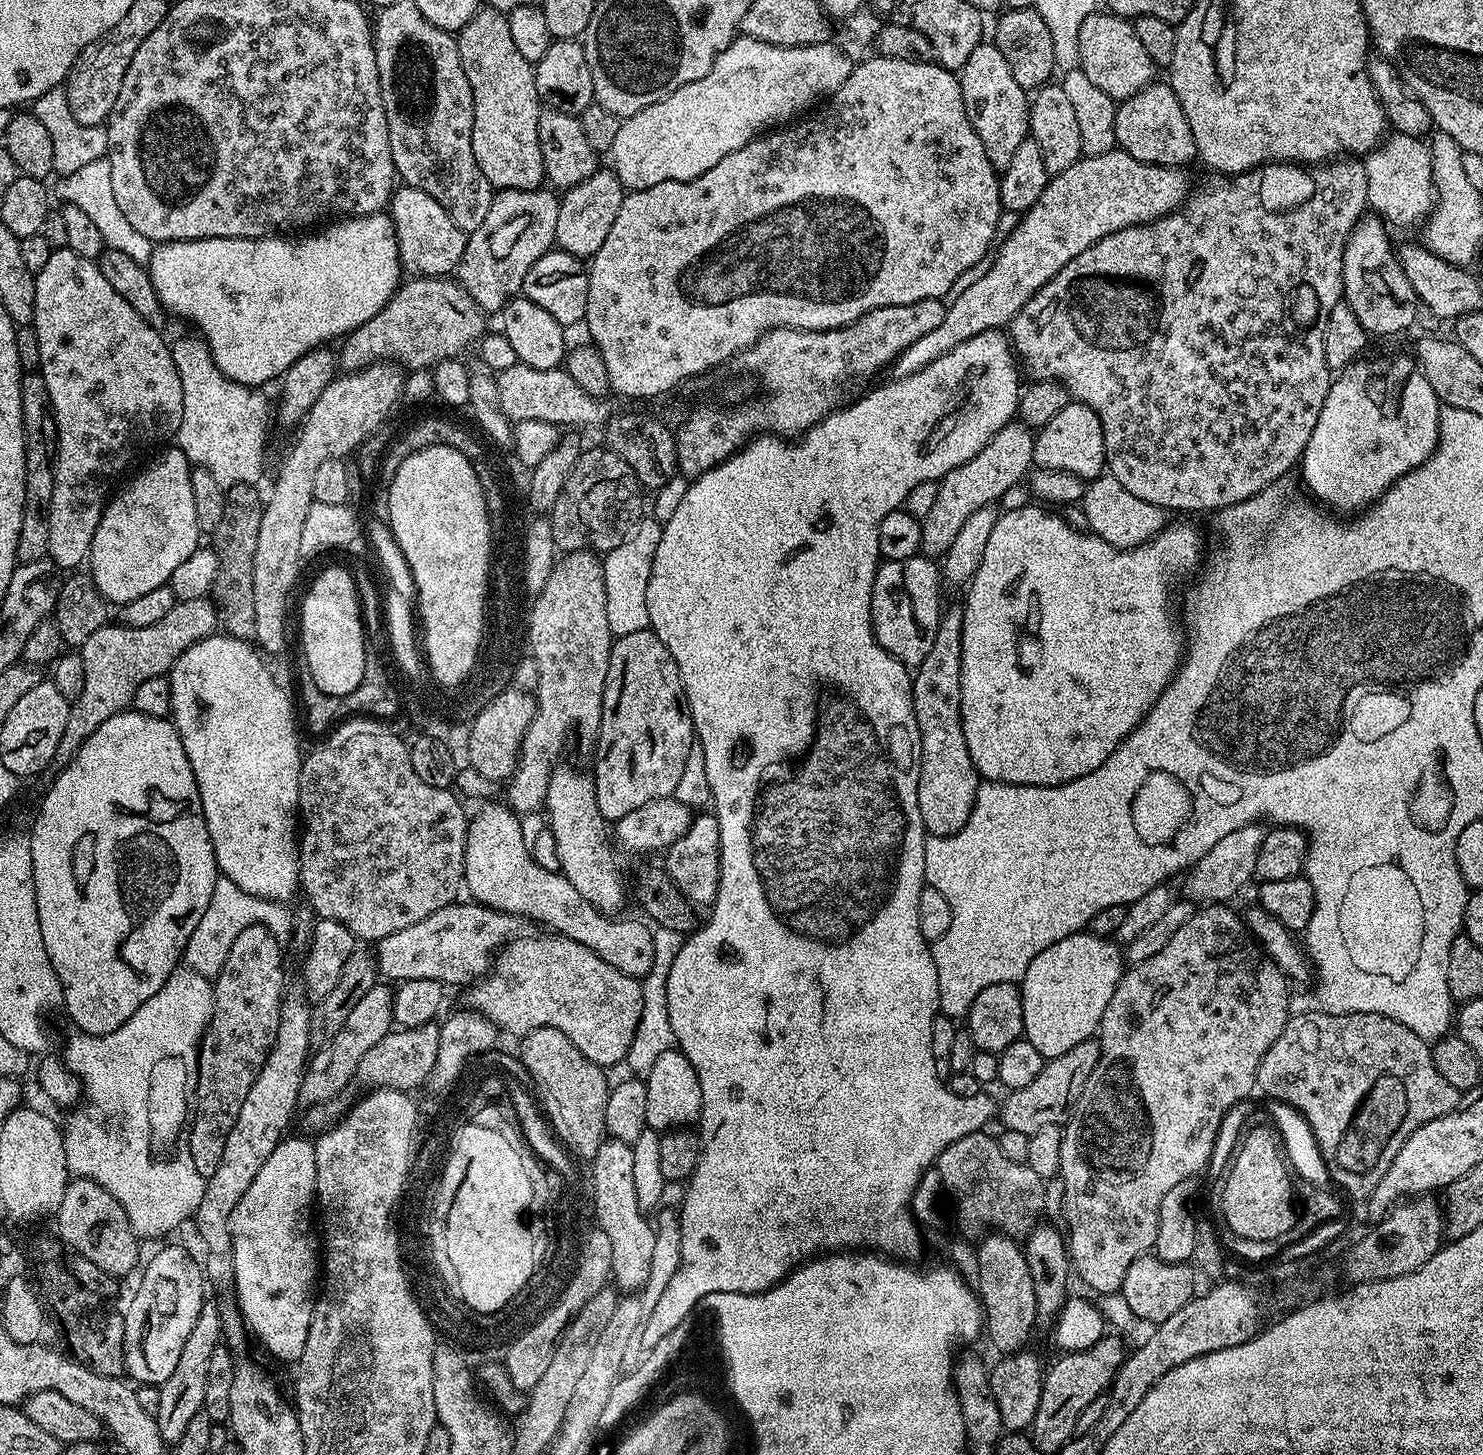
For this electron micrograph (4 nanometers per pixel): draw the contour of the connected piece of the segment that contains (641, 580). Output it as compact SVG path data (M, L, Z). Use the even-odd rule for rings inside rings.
M643 517L637 523L631 536L616 546L614 550L605 553L603 557L603 581L606 582L606 618L613 637L637 633L648 628L649 606L646 605L646 588L649 586L652 573L652 558L657 552L661 541L663 525L650 518Z

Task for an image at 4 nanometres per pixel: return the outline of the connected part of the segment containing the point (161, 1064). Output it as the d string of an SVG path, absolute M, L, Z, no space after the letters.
M186 966L178 967L172 971L170 978L166 978L162 990L158 990L158 994L154 994L154 998L146 998L146 1002L142 1002L142 1006L138 1006L138 1010L134 1010L134 1014L130 1014L130 1018L126 1018L126 1022L122 1022L122 1026L118 1026L118 1030L105 1036L91 1036L77 1031L76 1036L69 1038L68 1045L64 1048L64 1054L62 1053L65 1067L76 1076L82 1089L82 1103L72 1112L77 1111L69 1118L68 1125L64 1124L62 1128L66 1166L73 1177L81 1180L93 1180L98 1182L98 1186L102 1186L102 1190L110 1190L110 1194L118 1200L122 1210L126 1210L126 1218L130 1222L130 1226L140 1238L164 1236L167 1232L174 1231L179 1224L184 1224L187 1220L189 1223L190 1218L195 1217L198 1202L202 1202L206 1178L202 1174L198 1174L198 1170L194 1170L194 1158L190 1158L186 1133L190 1127L190 1101L196 1090L200 1039L204 1036L212 1017L213 995L214 984L209 977L202 976Z

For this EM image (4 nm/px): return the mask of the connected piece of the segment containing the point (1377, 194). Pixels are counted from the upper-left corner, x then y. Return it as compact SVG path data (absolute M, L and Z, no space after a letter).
M1392 132L1363 157L1362 163L1366 170L1368 208L1381 220L1404 228L1407 224L1419 225L1431 213L1436 203L1436 187L1432 177L1432 150L1427 139Z

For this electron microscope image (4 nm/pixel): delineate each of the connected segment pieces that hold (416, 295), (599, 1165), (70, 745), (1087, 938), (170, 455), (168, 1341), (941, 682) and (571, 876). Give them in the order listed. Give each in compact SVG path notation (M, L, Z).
M408 278L396 293L362 326L343 337L338 364L344 372L357 372L371 364L391 362L401 369L431 369L444 360L459 357L485 335L486 313L452 278Z
M605 1139L602 1146L598 1146L598 1154L590 1162L590 1168L596 1172L596 1200L600 1207L600 1222L606 1230L606 1238L610 1238L614 1253L612 1263L612 1280L615 1287L624 1294L636 1294L643 1289L650 1278L650 1261L654 1258L655 1227L647 1220L645 1209L638 1206L638 1193L634 1190L634 1154L632 1146L620 1140Z
M203 596L177 600L174 610L170 610L170 614L166 614L166 618L162 618L162 622L154 626L131 628L119 622L112 622L94 630L94 634L90 634L90 638L86 638L86 642L78 650L86 666L86 686L82 686L80 697L71 701L66 730L60 743L59 759L64 762L71 760L76 755L76 751L86 742L86 738L90 738L90 734L94 734L94 730L98 730L98 726L102 726L106 718L114 718L114 714L125 711L131 705L134 690L138 690L138 686L142 686L146 678L154 678L171 672L172 664L191 644L196 644L208 636L217 635L219 628L220 615L216 612L215 603L208 596Z
M1087 930L1062 938L1062 942L1054 942L1054 946L1046 946L1046 950L1030 962L1024 979L1018 984L1024 1019L1023 1039L1036 1047L1045 1061L1058 1058L1058 1054L1066 1054L1066 1050L1074 1050L1078 1042L1093 1039L1102 1022L1102 1014L1106 1014L1106 1006L1110 1006L1110 998L1114 998L1114 990L1125 971L1126 960L1121 945Z
M168 447L163 449L165 452L161 456L154 457L121 492L119 489L109 499L98 522L98 530L94 530L94 542L88 551L86 564L92 567L90 575L94 586L109 605L134 602L141 594L168 584L174 570L178 570L178 566L182 566L182 562L186 562L186 558L190 558L201 543L202 533L198 526L198 514L194 514L194 493L190 486L193 465L189 464L180 448Z
M164 1248L154 1253L152 1261L146 1264L143 1265L144 1277L128 1309L122 1312L125 1320L124 1372L137 1385L159 1386L174 1374L182 1346L186 1346L186 1338L190 1338L190 1330L194 1330L198 1314L202 1314L202 1306L206 1303L206 1277L201 1261L197 1257L195 1260L184 1248Z
M945 607L934 634L930 654L915 669L912 678L912 705L920 731L920 777L918 810L928 836L958 834L972 813L982 777L976 771L962 734L962 622L963 607Z
M557 767L553 772L545 800L548 808L546 824L551 828L558 846L558 871L598 911L616 914L624 904L624 880L620 877L620 868L612 853L609 821L604 820L602 810L598 810L596 781L589 773L587 776L576 768L564 767Z

